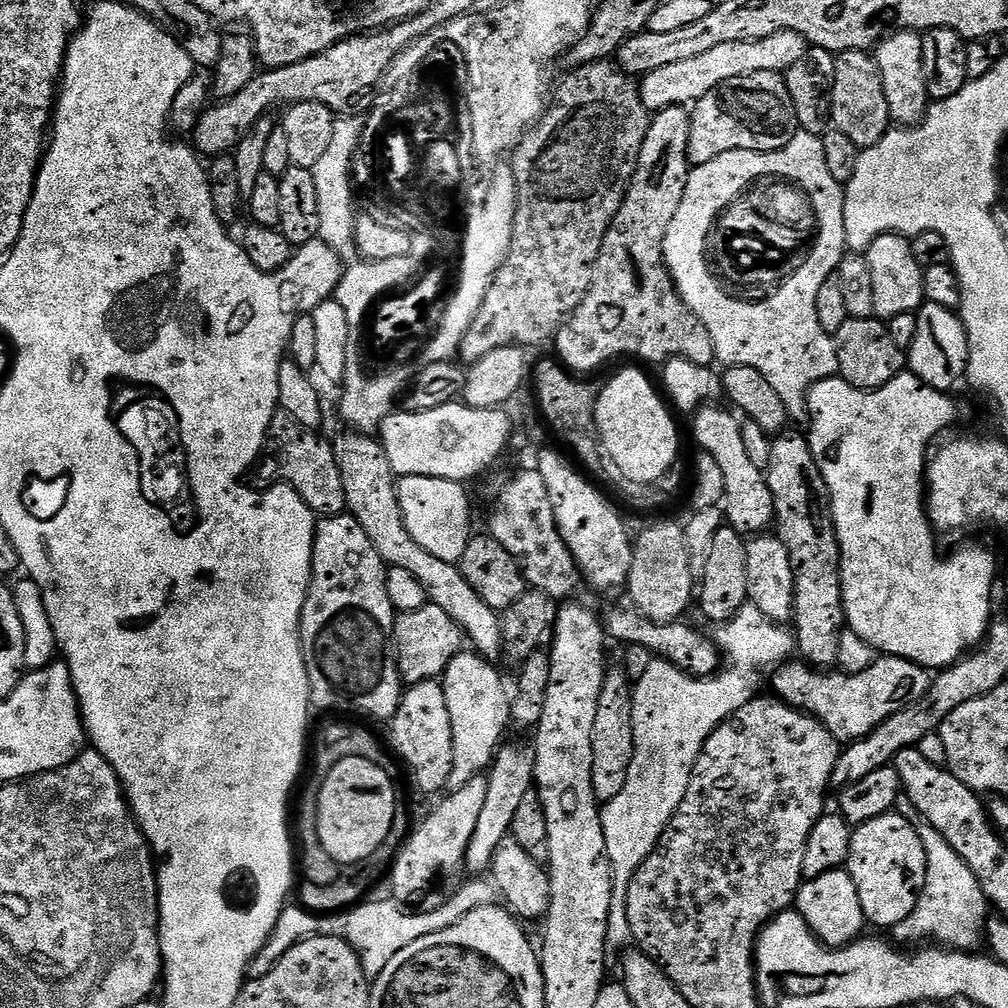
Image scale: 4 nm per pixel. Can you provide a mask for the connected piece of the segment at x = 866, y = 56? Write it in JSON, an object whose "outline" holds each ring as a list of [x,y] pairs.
{"outline":[[[844,51],[836,56],[830,120],[861,150],[874,147],[890,130],[892,119],[880,71],[868,52]]]}

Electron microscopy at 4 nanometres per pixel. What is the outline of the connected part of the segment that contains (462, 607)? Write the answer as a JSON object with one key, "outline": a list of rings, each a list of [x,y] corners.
{"outline":[[[348,430],[345,433],[345,436],[334,440],[334,447],[338,470],[342,474],[342,490],[348,503],[347,511],[358,522],[358,526],[366,530],[370,542],[374,542],[374,550],[378,550],[385,564],[401,567],[412,574],[425,588],[431,604],[442,606],[442,610],[446,610],[446,614],[454,618],[454,622],[470,641],[471,647],[485,660],[499,661],[504,650],[501,613],[495,612],[493,608],[486,606],[486,602],[482,602],[482,598],[478,598],[474,586],[470,586],[470,582],[462,578],[457,565],[442,562],[442,558],[434,558],[430,550],[422,550],[422,546],[418,546],[418,542],[410,538],[410,530],[406,530],[400,499],[396,493],[398,480],[381,441],[357,431]]]}

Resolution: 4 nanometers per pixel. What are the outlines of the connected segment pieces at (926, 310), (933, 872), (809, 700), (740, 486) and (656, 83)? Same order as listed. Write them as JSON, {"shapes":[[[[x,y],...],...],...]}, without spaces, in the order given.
{"shapes":[[[[923,303],[915,313],[917,329],[914,340],[906,351],[906,368],[926,386],[939,392],[951,393],[959,380],[965,379],[968,370],[968,335],[966,326],[953,309],[937,304]]],[[[901,795],[896,801],[895,811],[902,818],[906,818],[910,826],[914,826],[926,850],[926,882],[922,886],[914,910],[902,922],[896,924],[894,935],[901,940],[901,945],[916,946],[921,942],[935,942],[958,952],[979,949],[976,947],[982,944],[986,936],[990,905],[978,878],[974,878],[970,866],[962,862],[954,846],[950,846],[950,842],[946,842],[946,838],[942,838],[942,834],[938,834],[938,830],[934,830],[934,826],[930,826],[930,822],[926,822],[922,814],[918,814],[914,802],[910,802],[908,796]]],[[[881,655],[861,672],[817,670],[807,662],[799,663],[784,664],[780,669],[777,667],[771,673],[771,691],[784,703],[815,716],[822,726],[826,726],[826,730],[830,730],[837,742],[861,740],[882,722],[886,722],[886,718],[922,699],[934,679],[929,669],[903,660],[900,656]]],[[[705,406],[691,417],[692,436],[700,443],[699,447],[703,451],[714,454],[714,462],[718,462],[726,478],[722,507],[727,523],[741,534],[767,533],[773,527],[776,511],[765,469],[750,462],[746,446],[742,443],[741,421],[735,420],[731,416],[733,413],[727,407],[726,409],[716,407],[720,406]]],[[[793,32],[770,34],[770,38],[750,42],[722,42],[722,46],[706,54],[697,54],[695,58],[683,62],[673,62],[671,66],[658,66],[658,70],[648,72],[639,81],[640,96],[653,113],[661,112],[664,108],[692,106],[730,78],[742,78],[759,72],[783,74],[794,62],[798,62],[798,58],[802,58],[805,50],[806,41]]]]}

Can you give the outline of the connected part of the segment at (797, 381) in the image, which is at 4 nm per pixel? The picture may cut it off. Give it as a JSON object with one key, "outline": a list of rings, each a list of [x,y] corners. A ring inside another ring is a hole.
{"outline":[[[803,130],[797,131],[791,142],[776,152],[734,150],[712,156],[709,161],[709,164],[700,164],[697,168],[695,165],[689,171],[686,194],[682,194],[678,214],[674,214],[670,230],[666,230],[664,267],[672,275],[686,306],[690,306],[690,310],[698,314],[702,326],[710,330],[716,360],[724,366],[750,366],[758,370],[758,374],[762,374],[762,378],[778,390],[778,398],[782,398],[782,406],[786,406],[789,417],[793,421],[803,421],[808,414],[808,391],[818,382],[837,375],[840,370],[833,333],[818,322],[816,307],[822,282],[833,276],[846,251],[844,188],[834,174],[830,174],[830,166],[826,166],[823,139]],[[775,172],[810,194],[810,203],[822,222],[814,252],[820,264],[804,264],[797,272],[795,269],[769,300],[751,304],[748,300],[735,300],[720,289],[719,282],[708,269],[704,252],[708,248],[710,226],[720,204],[752,186],[759,176],[772,176]]]}

